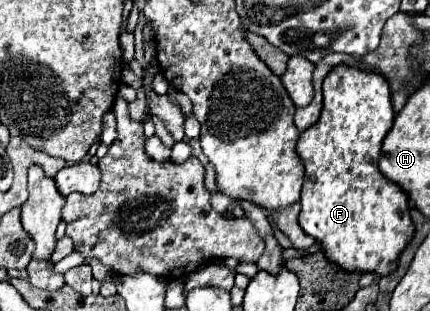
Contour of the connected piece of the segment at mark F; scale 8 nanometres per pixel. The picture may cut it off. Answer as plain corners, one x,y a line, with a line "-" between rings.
338,64
324,78
322,92
324,106
318,122
306,128
296,142
296,154
304,162
300,226
306,234
316,238
322,244
326,256
344,270
376,272
380,276
386,276
394,270
402,246
406,246
410,234
414,234
414,224
408,214
408,196
402,188
398,188
398,184
390,182
378,170
380,144
392,128
394,120
388,82
376,72

